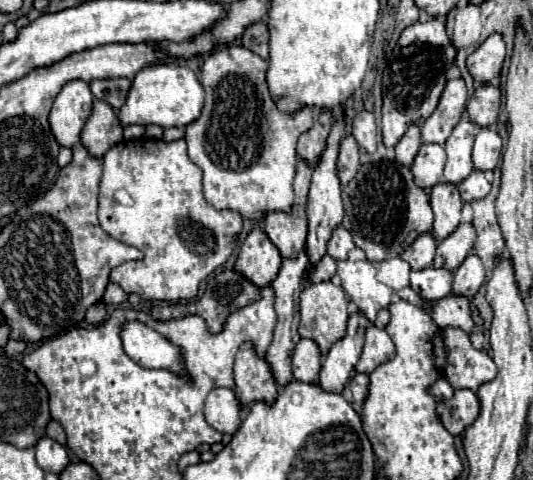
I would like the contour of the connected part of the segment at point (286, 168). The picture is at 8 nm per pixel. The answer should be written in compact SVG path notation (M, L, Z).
M230 45L214 51L202 65L202 85L206 103L194 125L186 127L188 157L204 171L204 197L216 209L234 209L242 217L262 219L266 211L290 211L294 199L294 169L298 163L296 141L314 123L314 107L300 107L294 113L284 113L276 107L266 85L268 61L242 45Z

